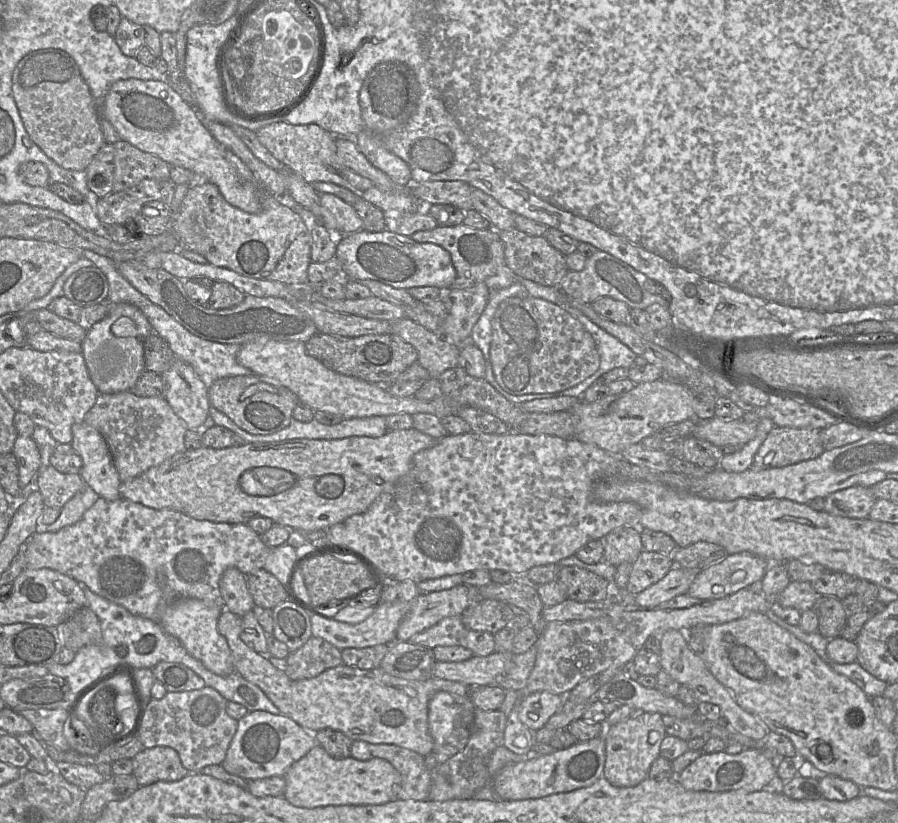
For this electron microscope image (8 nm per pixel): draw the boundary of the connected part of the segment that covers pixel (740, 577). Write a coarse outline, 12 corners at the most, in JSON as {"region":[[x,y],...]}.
{"region":[[748,552],[695,573],[687,595],[721,599],[761,581],[770,562]]}

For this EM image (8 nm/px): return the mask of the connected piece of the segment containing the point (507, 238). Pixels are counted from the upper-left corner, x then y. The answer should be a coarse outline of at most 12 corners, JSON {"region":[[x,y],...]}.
{"region":[[501,231],[518,279],[559,287],[569,269],[545,236]]}

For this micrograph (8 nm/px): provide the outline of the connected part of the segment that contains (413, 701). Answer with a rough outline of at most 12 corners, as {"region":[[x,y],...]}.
{"region":[[218,631],[235,673],[307,731],[433,751],[428,703],[468,695],[345,664],[293,681],[241,638]]}

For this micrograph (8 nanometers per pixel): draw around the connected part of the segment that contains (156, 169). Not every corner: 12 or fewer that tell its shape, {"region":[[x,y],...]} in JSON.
{"region":[[127,141],[114,146],[113,192],[170,180],[169,163]]}

